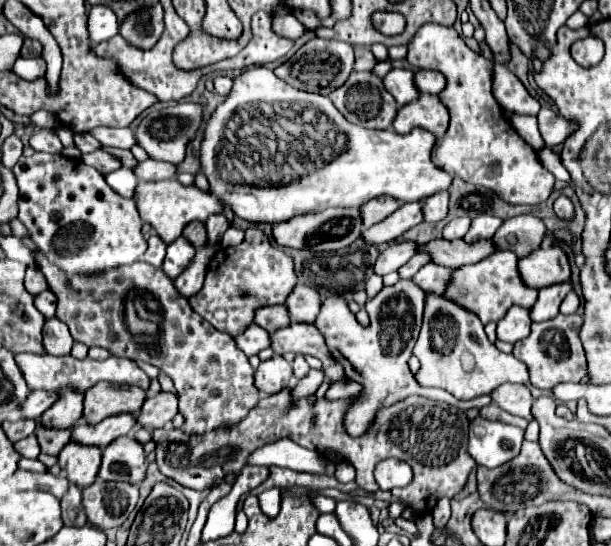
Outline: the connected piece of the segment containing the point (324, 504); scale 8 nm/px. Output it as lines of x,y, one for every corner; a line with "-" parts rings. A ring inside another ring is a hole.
322,494
310,496
310,500
312,500
312,504
314,504
314,508
316,508
318,512
332,512
332,510
334,510
334,504
336,504
332,498
326,498
326,496
322,496

